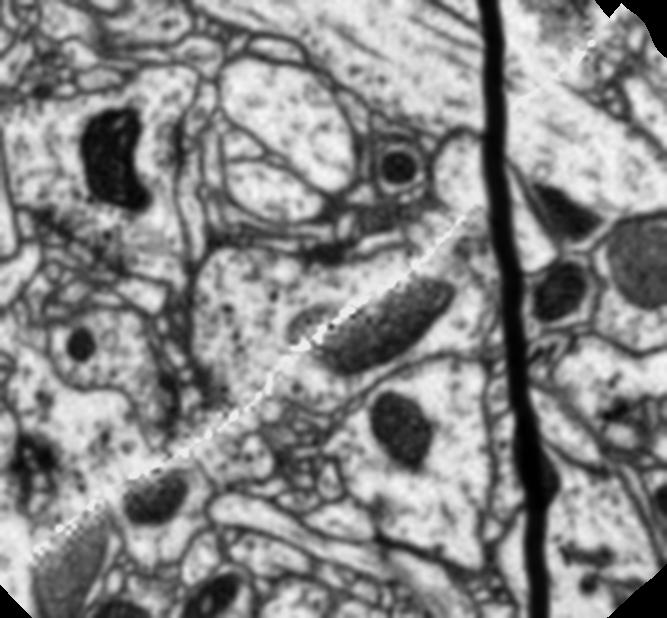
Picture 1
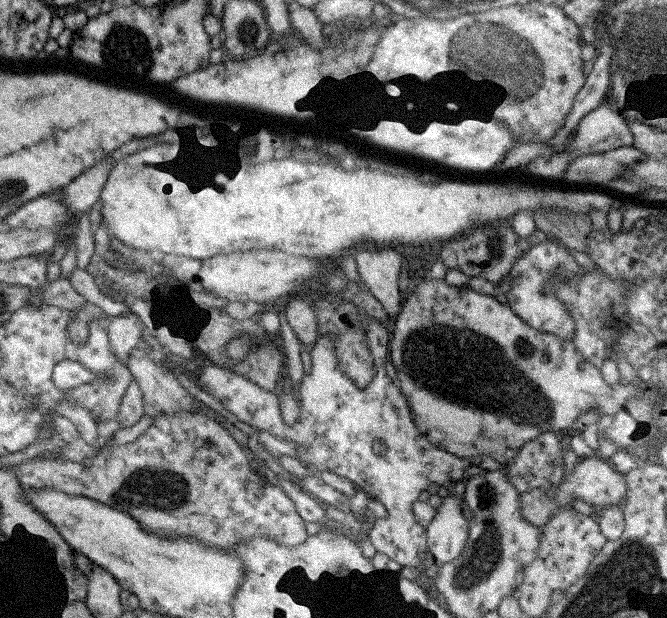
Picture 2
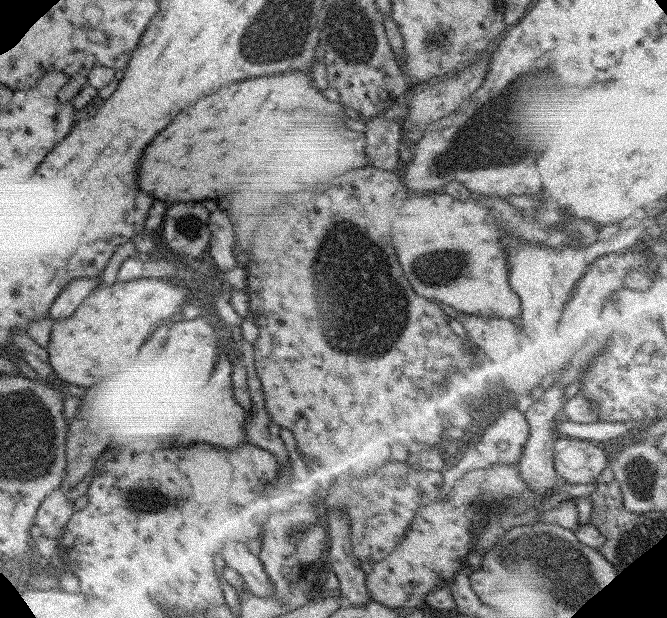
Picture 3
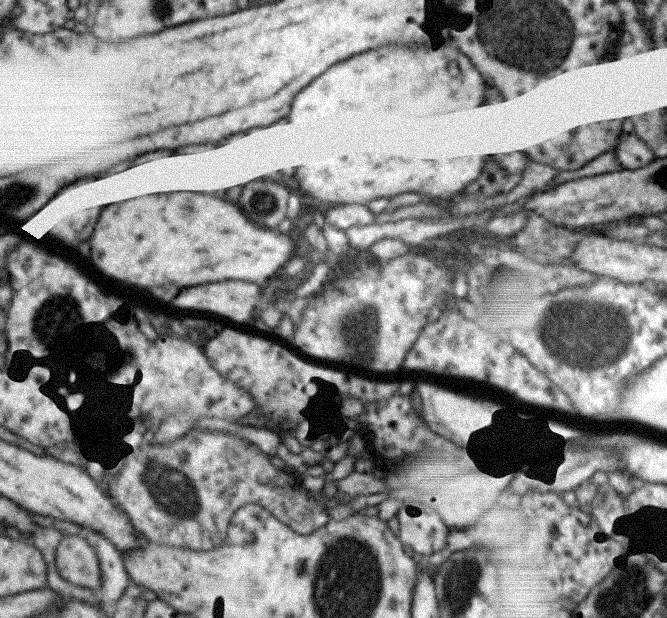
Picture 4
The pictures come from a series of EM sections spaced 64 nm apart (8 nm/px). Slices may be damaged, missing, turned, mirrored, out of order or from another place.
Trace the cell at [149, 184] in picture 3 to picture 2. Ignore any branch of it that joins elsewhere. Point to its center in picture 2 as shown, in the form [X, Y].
[403, 138]

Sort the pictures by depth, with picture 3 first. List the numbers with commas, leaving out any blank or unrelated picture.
3, 1, 4, 2

